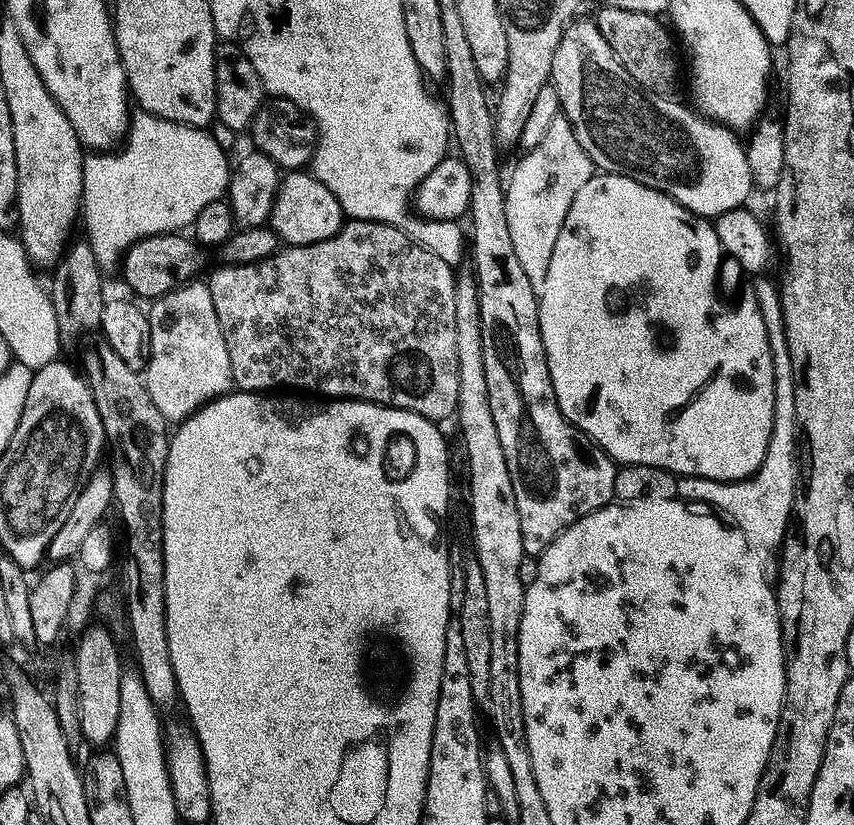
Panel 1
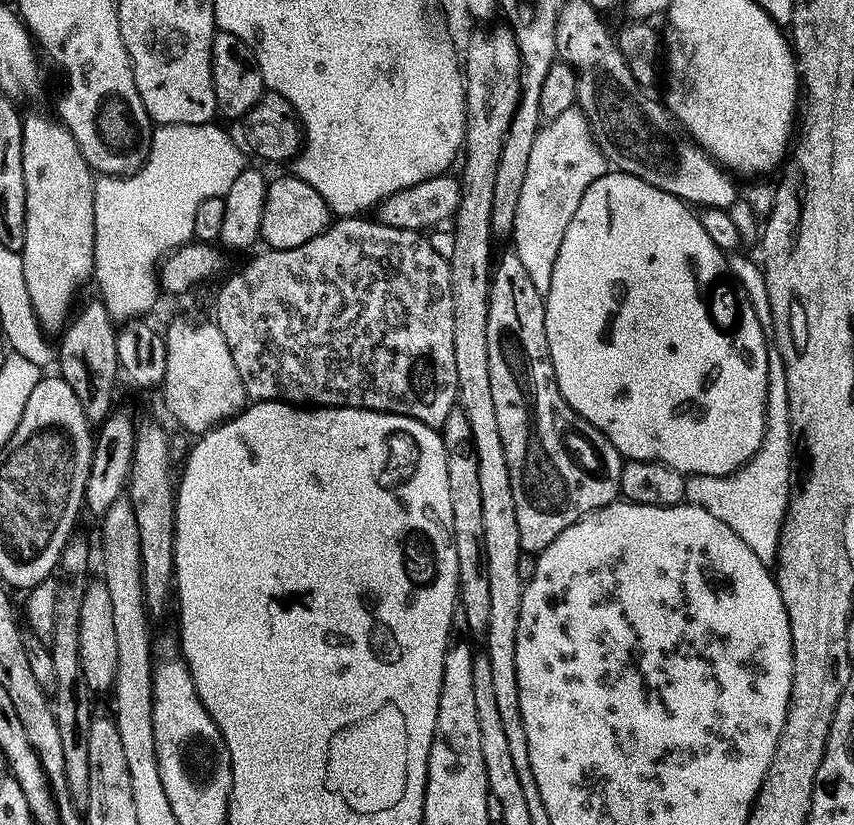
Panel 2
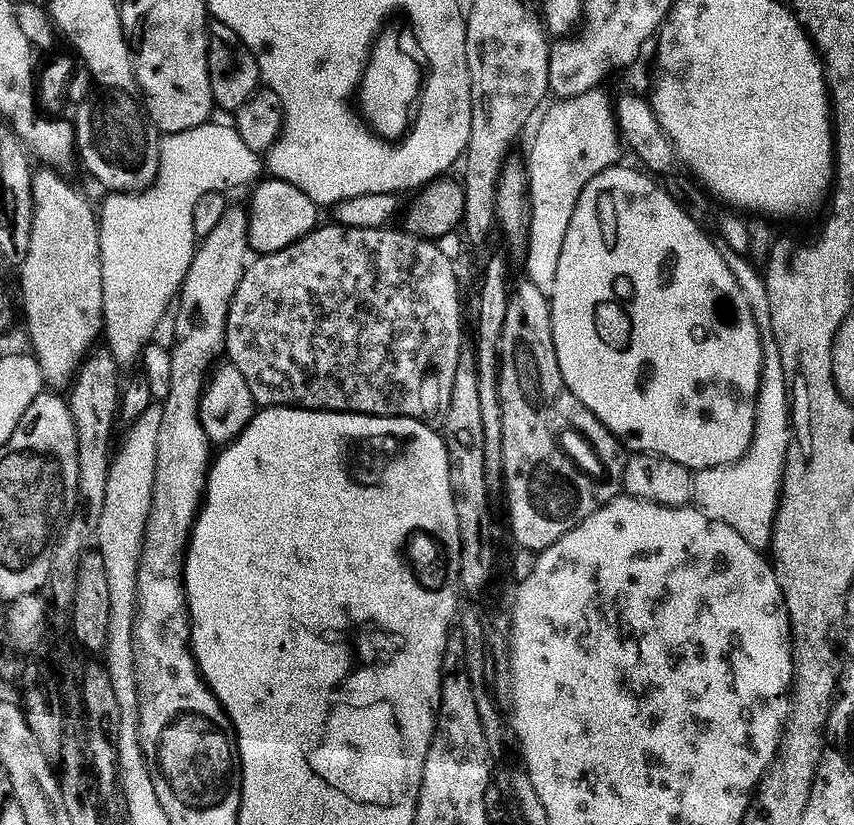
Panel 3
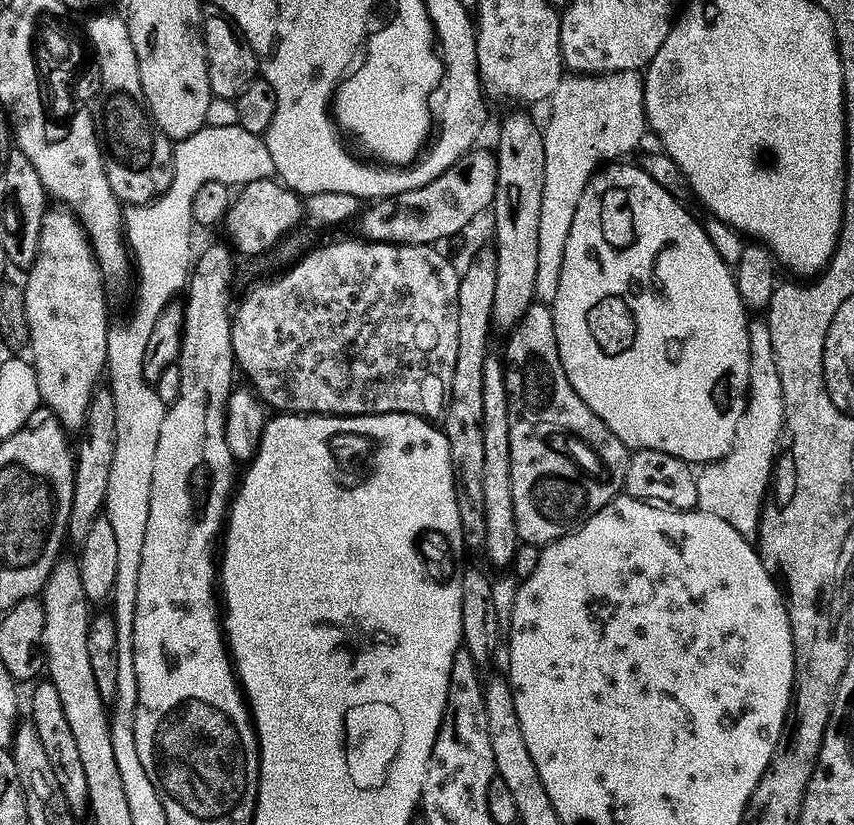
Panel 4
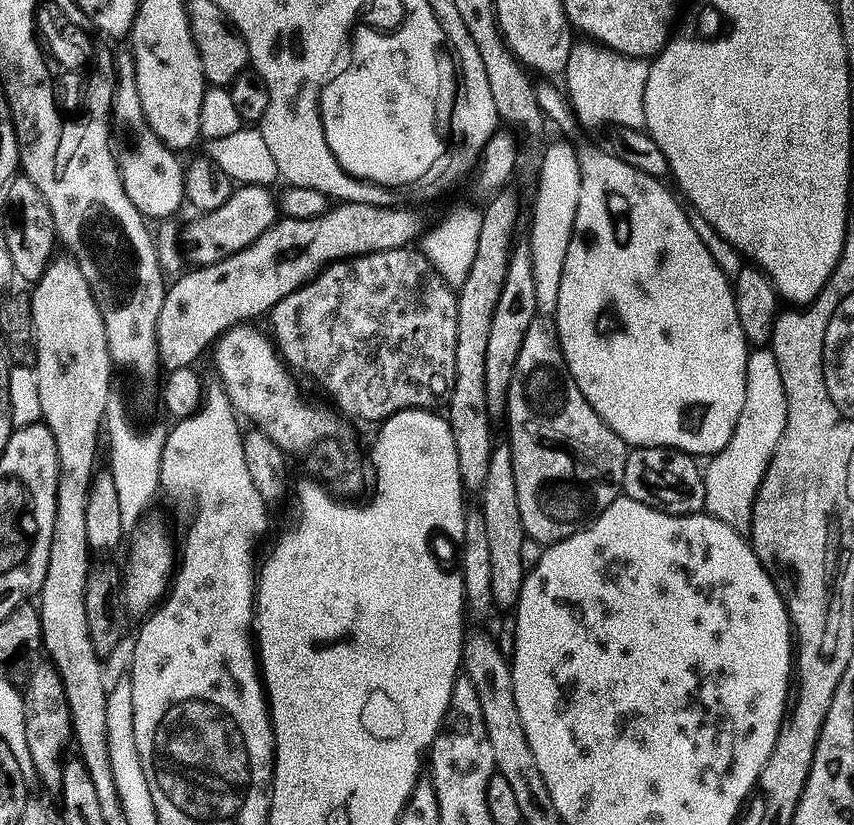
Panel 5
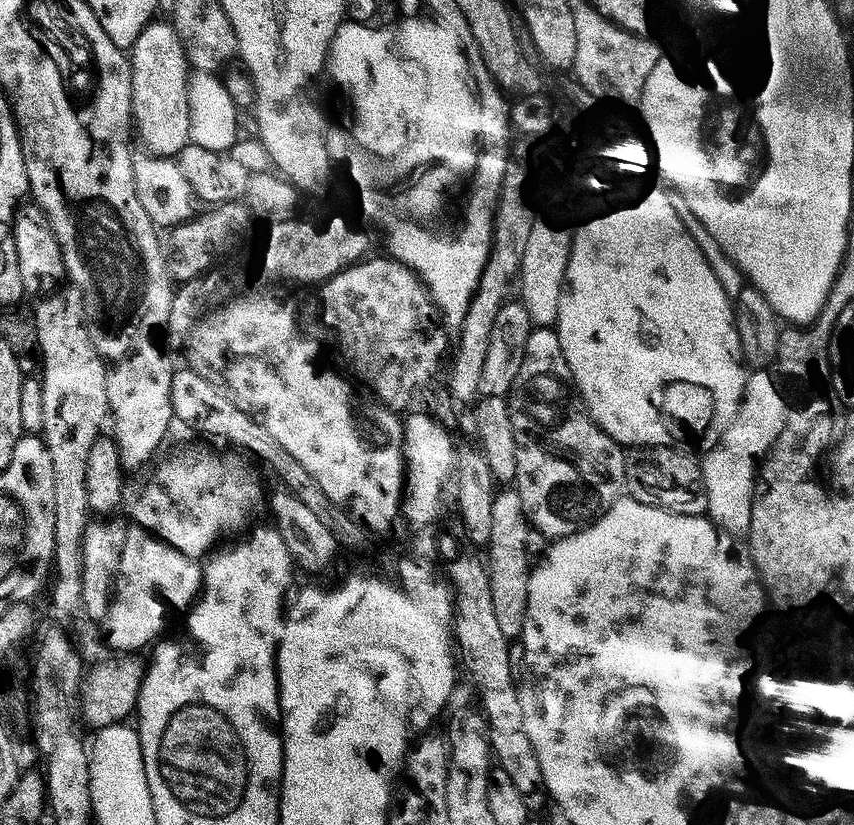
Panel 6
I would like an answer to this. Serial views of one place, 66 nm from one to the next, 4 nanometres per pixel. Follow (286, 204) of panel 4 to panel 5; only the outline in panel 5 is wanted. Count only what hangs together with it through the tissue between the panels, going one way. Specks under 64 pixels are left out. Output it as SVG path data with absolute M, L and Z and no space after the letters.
M249 184L235 189L230 198L219 210L205 212L184 232L182 236L182 248L193 260L192 264L199 267L214 266L222 263L224 259L230 258L247 247L253 246L268 230L270 230L282 213L278 207L275 195L271 196L267 187L259 184Z

